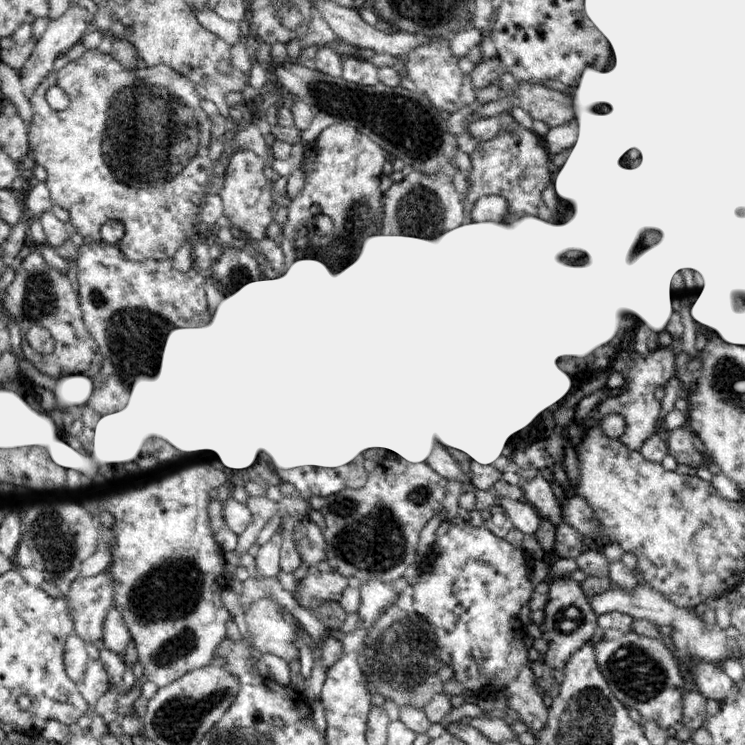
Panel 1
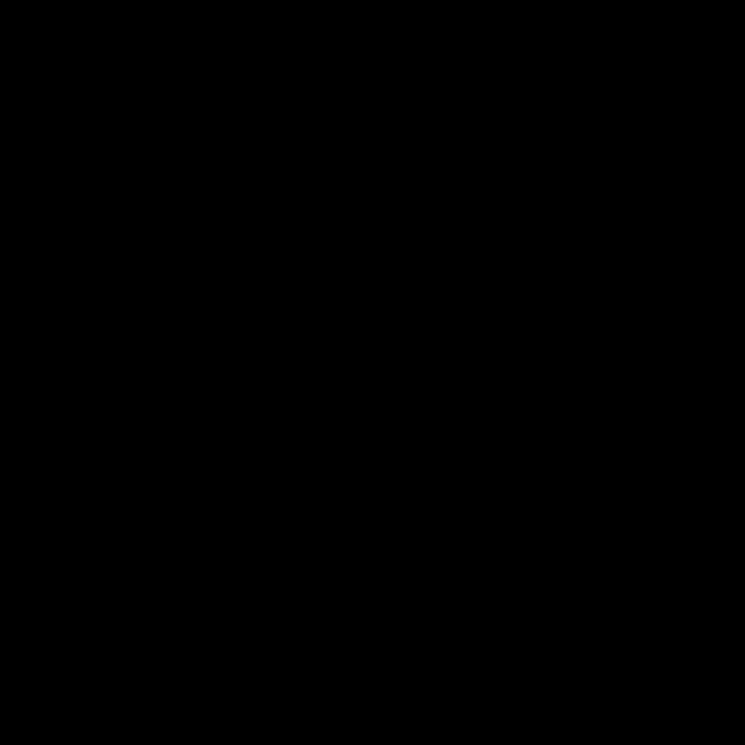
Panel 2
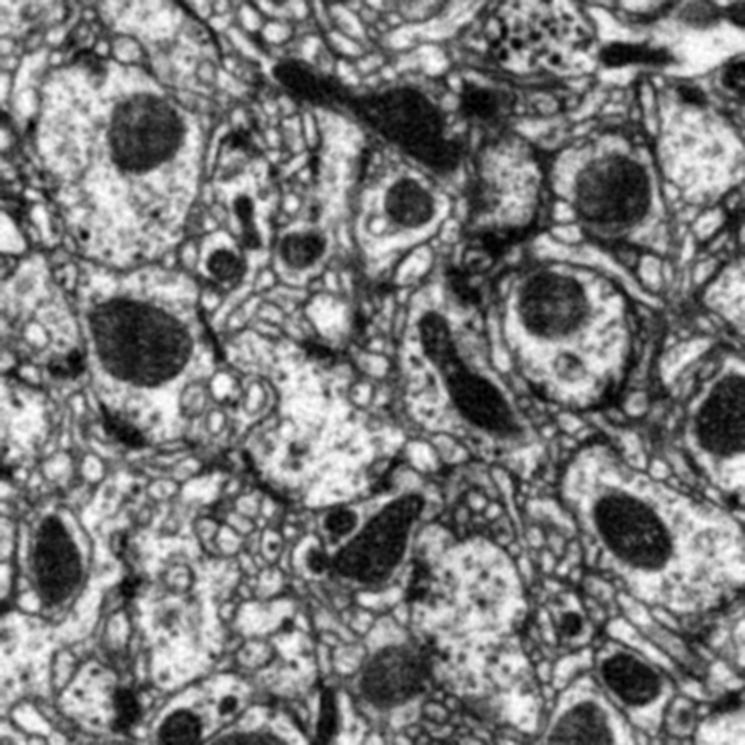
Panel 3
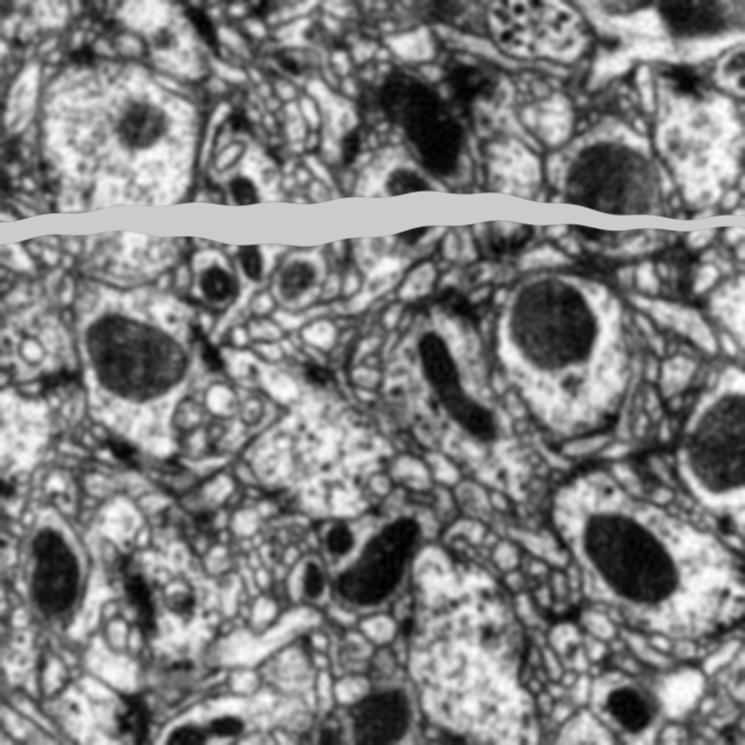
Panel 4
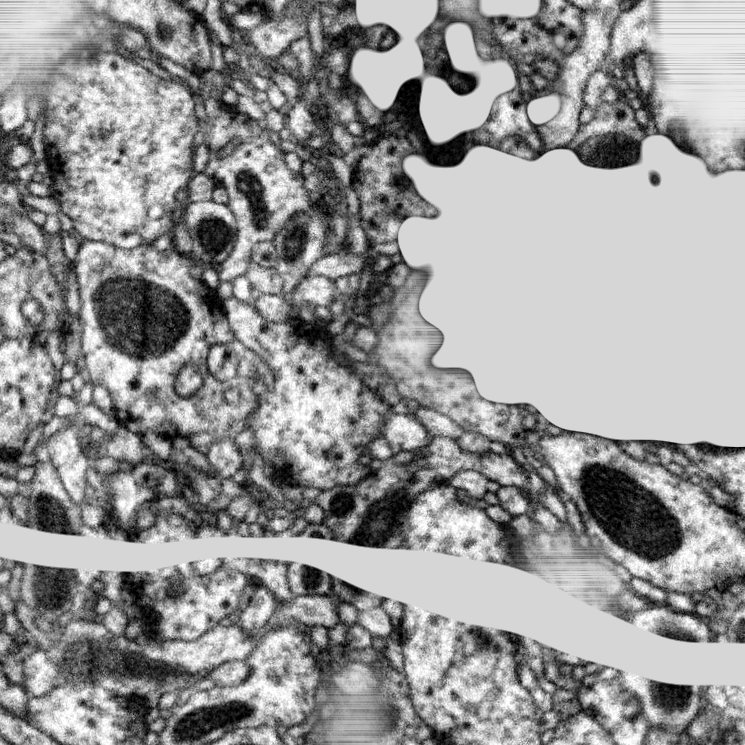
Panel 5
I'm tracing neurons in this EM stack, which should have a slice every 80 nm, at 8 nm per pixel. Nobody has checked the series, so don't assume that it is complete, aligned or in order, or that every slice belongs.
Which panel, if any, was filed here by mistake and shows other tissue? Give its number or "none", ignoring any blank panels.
none

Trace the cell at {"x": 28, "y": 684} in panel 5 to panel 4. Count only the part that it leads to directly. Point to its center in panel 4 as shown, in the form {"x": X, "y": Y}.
{"x": 53, "y": 676}

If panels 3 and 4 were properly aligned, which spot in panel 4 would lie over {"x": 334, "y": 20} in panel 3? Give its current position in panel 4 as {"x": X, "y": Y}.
{"x": 334, "y": 3}

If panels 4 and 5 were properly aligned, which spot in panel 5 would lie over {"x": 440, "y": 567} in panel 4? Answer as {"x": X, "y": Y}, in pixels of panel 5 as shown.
{"x": 444, "y": 512}

